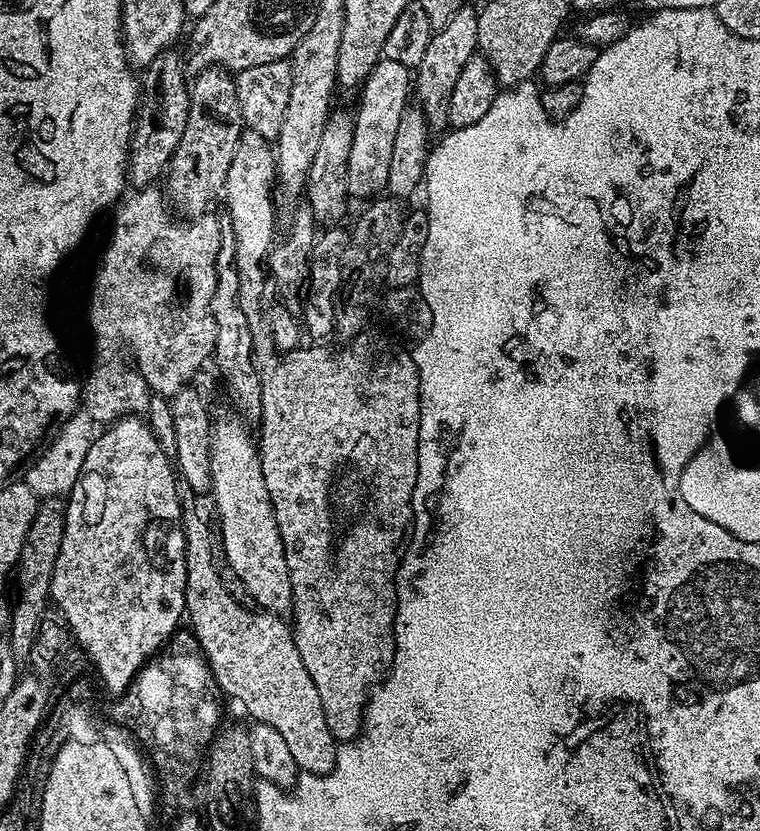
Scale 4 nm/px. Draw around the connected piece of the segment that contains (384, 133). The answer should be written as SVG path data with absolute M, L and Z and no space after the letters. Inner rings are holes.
M381 58L359 92L360 109L354 112L353 145L349 158L348 195L372 198L383 193L388 183L394 137L398 134L398 121L410 106L414 76L406 66L402 66L402 62Z

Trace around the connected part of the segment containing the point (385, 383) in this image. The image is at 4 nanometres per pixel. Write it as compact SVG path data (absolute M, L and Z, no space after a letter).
M244 130L241 134L241 140L238 142L237 149L234 151L234 160L230 165L229 173L226 175L224 188L222 191L222 200L228 203L228 220L232 223L232 232L234 243L236 245L236 269L238 270L238 306L242 306L242 314L246 317L246 322L250 326L250 342L252 343L252 357L254 358L254 366L258 374L258 382L262 386L262 414L258 421L260 427L260 436L258 432L258 447L260 449L260 465L262 466L262 478L266 478L266 490L270 494L270 502L274 510L274 518L278 522L278 530L282 538L282 546L286 554L286 566L290 570L290 582L292 583L292 610L290 613L290 627L292 629L292 637L298 646L298 654L302 654L302 666L306 666L306 674L310 674L310 678L314 681L314 687L318 690L318 698L322 698L322 710L326 714L326 726L330 726L330 734L337 742L352 742L359 736L361 728L364 726L364 707L368 705L368 697L372 695L377 684L388 675L389 668L392 667L392 659L396 653L396 639L394 638L394 618L396 617L396 571L402 562L404 553L409 551L409 541L412 534L412 495L414 488L418 482L419 476L419 446L418 446L418 430L420 429L420 372L416 368L416 362L411 351L408 352L400 344L395 344L388 336L383 336L380 332L368 332L369 330L361 330L354 339L347 341L343 345L341 352L331 352L328 348L307 348L301 346L293 352L279 352L274 346L274 340L270 334L270 322L266 311L265 301L260 301L264 296L264 287L269 287L270 280L266 275L266 268L269 255L274 247L274 241L277 239L276 232L276 208L277 201L274 199L274 189L276 187L276 153L273 145L258 132Z

